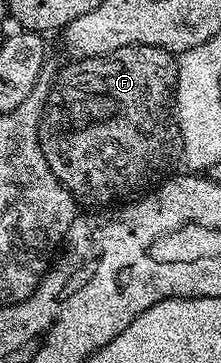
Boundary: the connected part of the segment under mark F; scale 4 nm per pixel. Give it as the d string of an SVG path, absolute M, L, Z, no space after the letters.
M127 46L97 58L82 58L73 61L71 63L73 66L66 67L61 72L60 79L55 79L52 91L48 94L48 103L44 105L44 114L40 118L40 147L46 156L46 162L50 164L50 168L54 172L54 176L58 176L60 183L73 194L81 207L104 208L109 204L116 204L121 200L143 195L157 184L165 181L177 169L177 167L175 168L176 162L178 166L182 158L180 128L174 121L177 61L177 55L171 54L166 48L158 46Z

